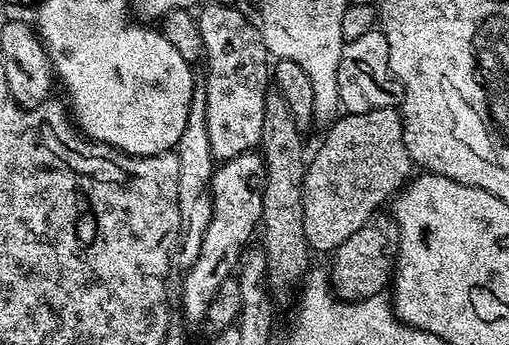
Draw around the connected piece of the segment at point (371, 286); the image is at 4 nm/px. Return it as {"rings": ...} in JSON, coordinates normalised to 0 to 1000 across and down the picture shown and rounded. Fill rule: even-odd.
{"rings":[[[741,623],[723,649],[703,667],[672,713],[650,733],[652,812],[650,832],[662,861],[686,875],[695,870],[727,870],[749,855],[747,846],[772,820],[778,783],[778,745],[786,739],[786,658],[768,623]]]}

